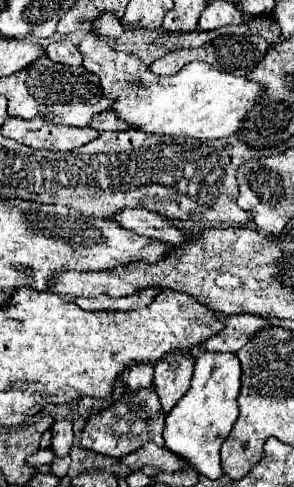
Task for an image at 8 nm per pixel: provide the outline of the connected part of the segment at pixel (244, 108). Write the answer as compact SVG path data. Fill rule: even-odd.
M86 34L82 42L78 44L78 50L82 52L82 66L100 78L100 90L102 96L112 100L112 110L120 120L130 124L136 130L142 130L144 134L158 134L158 136L188 136L196 140L214 140L232 136L240 130L244 124L246 114L256 106L256 100L260 98L262 90L258 84L248 82L246 78L236 78L228 72L216 70L210 64L204 62L190 62L186 68L182 68L176 76L156 76L142 60L138 60L134 54L118 52L108 44L106 40L98 38L98 34Z

